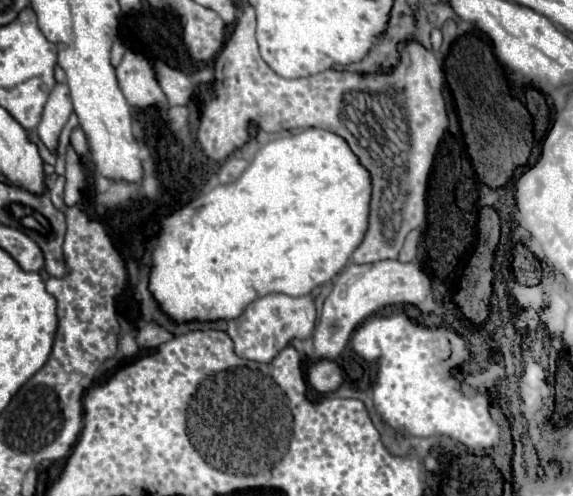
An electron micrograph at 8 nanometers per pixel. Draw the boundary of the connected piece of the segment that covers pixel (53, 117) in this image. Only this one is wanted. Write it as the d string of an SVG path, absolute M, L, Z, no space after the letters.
M56 84L54 90L50 92L46 106L42 110L40 124L36 128L38 138L44 142L44 146L52 152L58 154L58 138L72 114L72 100L66 84Z

